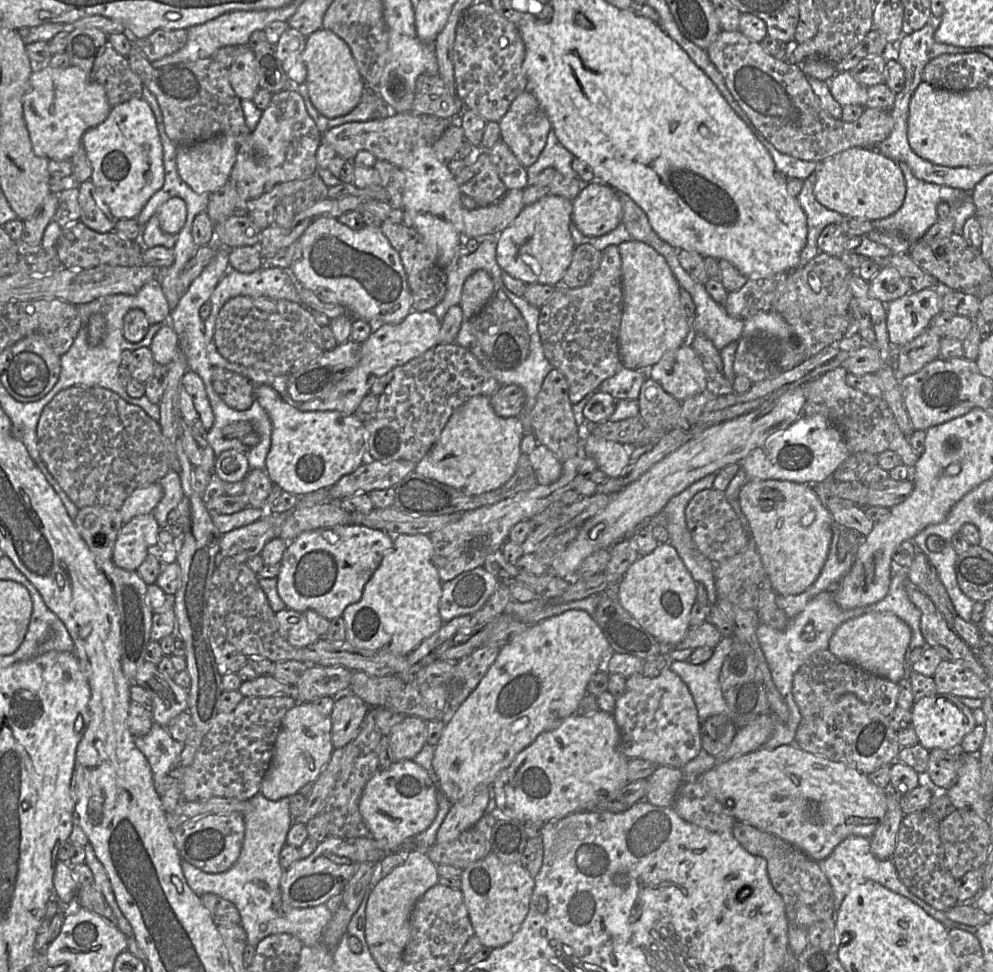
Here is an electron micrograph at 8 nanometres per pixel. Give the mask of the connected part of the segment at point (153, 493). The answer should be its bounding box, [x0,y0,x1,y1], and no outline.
[119,481,163,523]

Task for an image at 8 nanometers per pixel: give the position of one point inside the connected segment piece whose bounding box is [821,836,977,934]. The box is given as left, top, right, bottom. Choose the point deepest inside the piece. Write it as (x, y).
(851, 863)

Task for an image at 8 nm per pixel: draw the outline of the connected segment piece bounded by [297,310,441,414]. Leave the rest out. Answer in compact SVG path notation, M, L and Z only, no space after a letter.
M412 310L400 323L384 324L373 330L367 340L361 343L361 357L357 365L326 394L297 403L299 404L298 408L302 411L337 410L344 414L354 414L362 399L369 394L371 385L378 377L439 344L440 329L441 321L432 311Z

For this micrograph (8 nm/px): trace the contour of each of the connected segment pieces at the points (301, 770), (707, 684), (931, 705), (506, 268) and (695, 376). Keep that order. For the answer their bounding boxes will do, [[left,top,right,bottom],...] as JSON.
[[260,702,333,800],[669,637,731,723],[911,694,975,752],[496,195,575,285],[649,344,708,401]]

